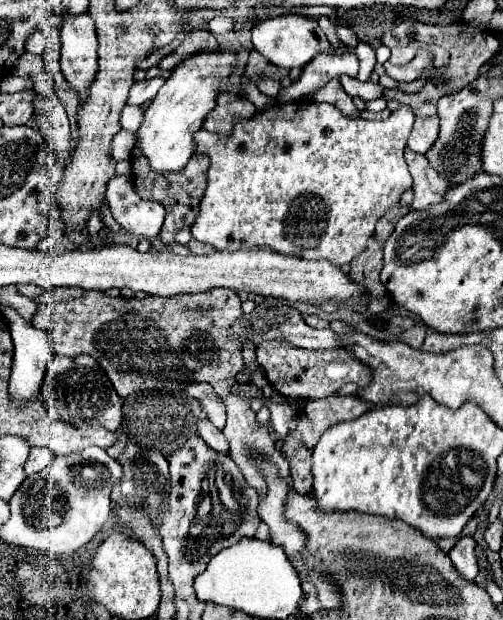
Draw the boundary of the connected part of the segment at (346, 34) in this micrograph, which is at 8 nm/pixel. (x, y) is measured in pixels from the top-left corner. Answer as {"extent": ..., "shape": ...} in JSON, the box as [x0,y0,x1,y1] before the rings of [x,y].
{"extent":[336,26,358,48],"shape":[[[336,26],[336,34],[338,34],[338,38],[340,38],[348,48],[354,48],[354,46],[358,44],[356,34],[354,34],[348,26]]]}

